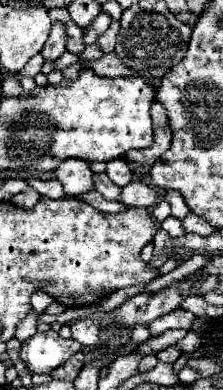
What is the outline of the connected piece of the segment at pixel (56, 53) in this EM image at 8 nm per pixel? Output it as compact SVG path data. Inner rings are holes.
M53 23L53 29L49 33L49 39L47 39L47 43L45 43L43 51L41 51L43 59L45 61L59 59L65 53L65 39L67 39L65 27L61 23Z

